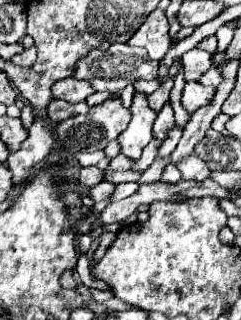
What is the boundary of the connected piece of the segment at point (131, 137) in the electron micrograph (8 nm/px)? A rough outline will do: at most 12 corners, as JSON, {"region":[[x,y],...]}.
{"region":[[134,93],[132,121],[118,135],[120,153],[140,159],[152,141],[156,113]]}

